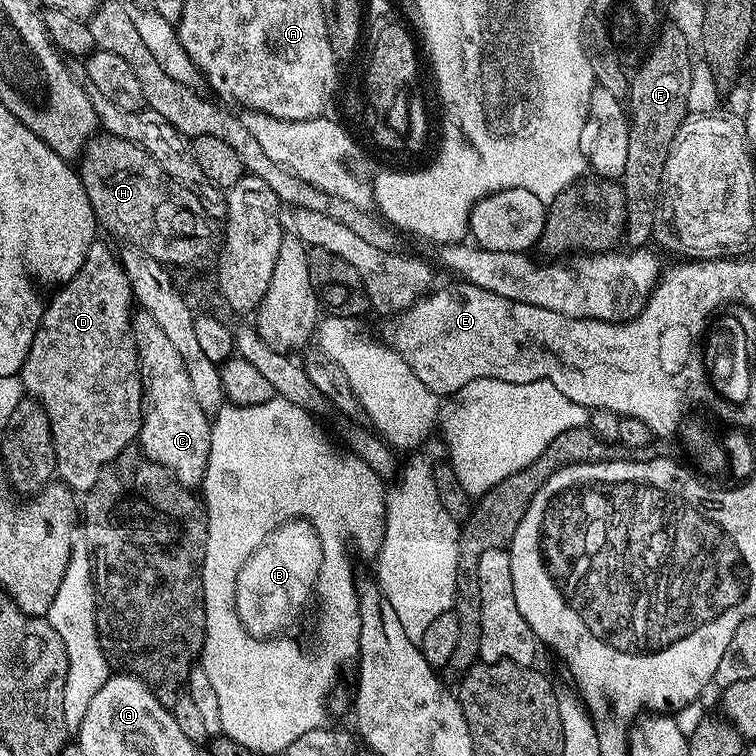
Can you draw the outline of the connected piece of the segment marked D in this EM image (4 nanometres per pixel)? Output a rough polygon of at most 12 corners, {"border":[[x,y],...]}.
{"border":[[92,243],[47,301],[23,391],[87,494],[137,443],[134,299]]}

